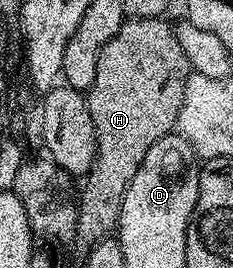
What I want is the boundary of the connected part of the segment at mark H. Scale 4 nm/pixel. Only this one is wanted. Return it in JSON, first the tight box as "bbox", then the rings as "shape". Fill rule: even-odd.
{"bbox":[73,18,188,252],"shape":[[[131,18],[104,44],[96,60],[96,76],[84,101],[92,116],[96,157],[76,194],[78,219],[73,245],[89,252],[101,238],[115,233],[124,192],[148,148],[175,129],[188,63],[176,40],[174,26],[161,18]]]}

